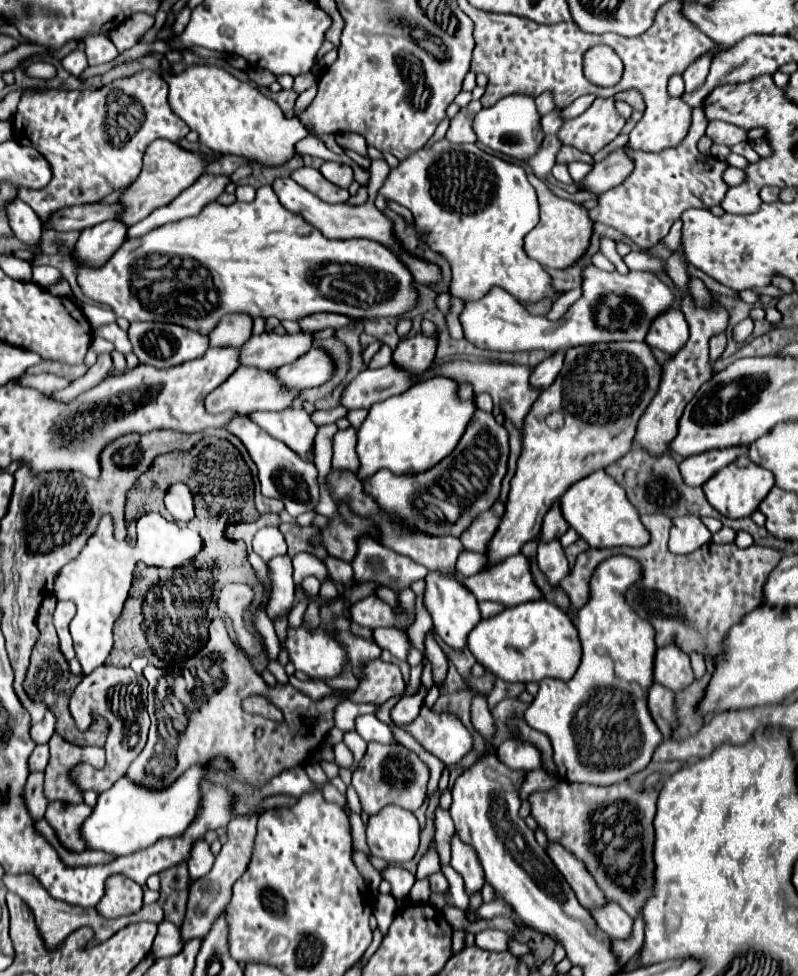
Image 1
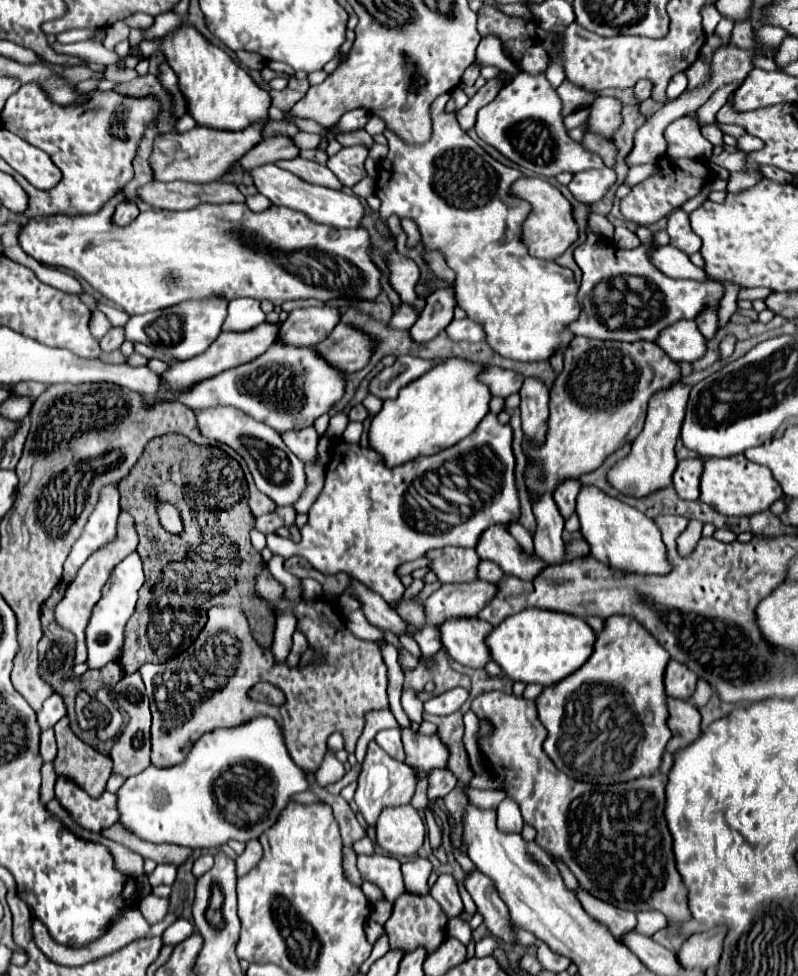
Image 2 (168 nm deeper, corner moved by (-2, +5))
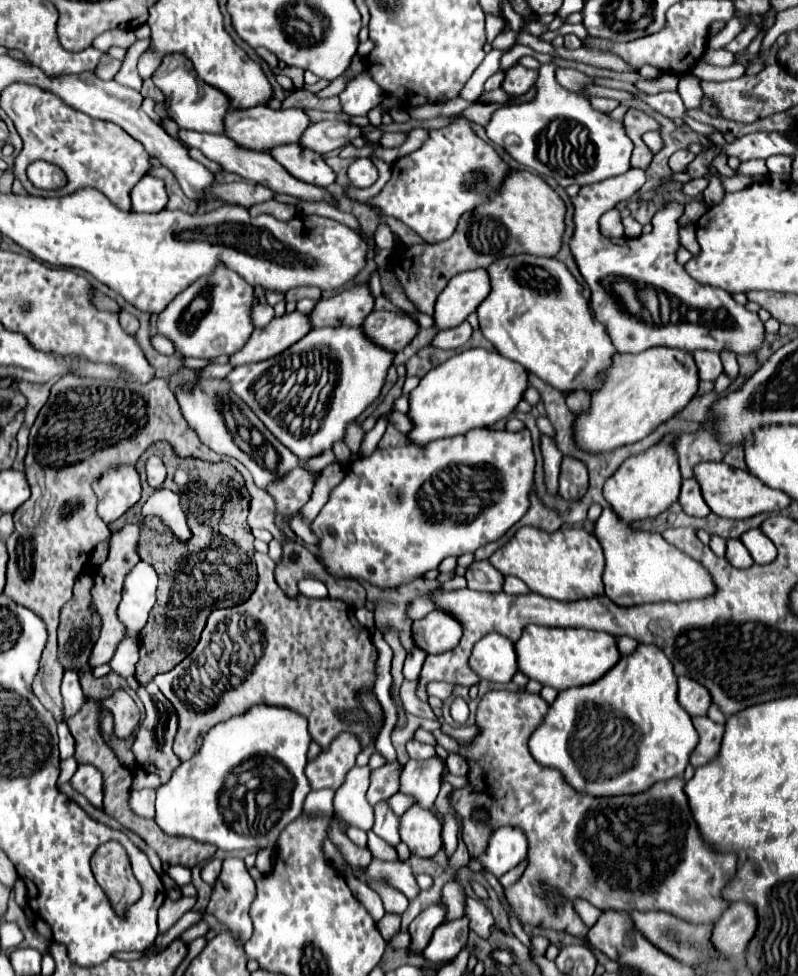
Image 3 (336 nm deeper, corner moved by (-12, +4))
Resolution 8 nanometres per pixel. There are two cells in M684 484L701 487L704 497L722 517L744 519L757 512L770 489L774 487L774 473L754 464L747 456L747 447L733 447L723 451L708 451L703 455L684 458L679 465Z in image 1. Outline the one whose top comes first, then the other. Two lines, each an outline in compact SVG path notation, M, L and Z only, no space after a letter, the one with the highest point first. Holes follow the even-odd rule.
M733 447L686 457L679 465L680 475L684 479L684 484L689 487L701 487L718 470L728 466L730 462L745 453L747 453L747 447Z
M747 453L740 455L716 474L710 477L701 488L704 497L711 504L712 508L717 510L722 517L729 519L744 519L751 517L753 512L757 512L764 498L768 496L770 489L774 487L774 473L765 470L754 464Z

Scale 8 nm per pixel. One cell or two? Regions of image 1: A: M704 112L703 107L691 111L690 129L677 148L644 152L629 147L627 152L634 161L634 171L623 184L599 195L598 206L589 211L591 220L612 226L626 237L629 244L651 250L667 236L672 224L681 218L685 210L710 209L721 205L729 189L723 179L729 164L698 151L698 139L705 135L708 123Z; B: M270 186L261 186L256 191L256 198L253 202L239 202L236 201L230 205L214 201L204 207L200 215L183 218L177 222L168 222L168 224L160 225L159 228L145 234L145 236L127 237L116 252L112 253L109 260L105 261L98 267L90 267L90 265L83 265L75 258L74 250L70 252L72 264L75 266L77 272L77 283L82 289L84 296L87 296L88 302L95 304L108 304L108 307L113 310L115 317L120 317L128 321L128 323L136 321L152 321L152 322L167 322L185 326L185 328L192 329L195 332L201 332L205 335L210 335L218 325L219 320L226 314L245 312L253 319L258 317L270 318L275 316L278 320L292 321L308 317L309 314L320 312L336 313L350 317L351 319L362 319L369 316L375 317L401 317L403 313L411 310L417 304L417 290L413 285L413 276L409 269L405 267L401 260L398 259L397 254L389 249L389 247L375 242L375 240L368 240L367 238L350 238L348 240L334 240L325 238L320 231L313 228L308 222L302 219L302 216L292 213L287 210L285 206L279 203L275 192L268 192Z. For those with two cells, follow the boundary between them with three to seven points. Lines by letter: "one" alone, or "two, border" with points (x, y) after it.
A: one
B: one

